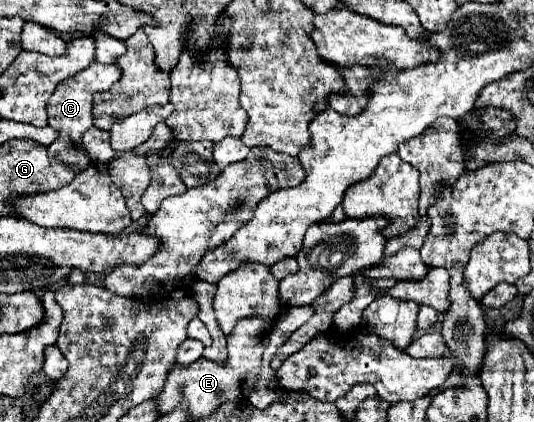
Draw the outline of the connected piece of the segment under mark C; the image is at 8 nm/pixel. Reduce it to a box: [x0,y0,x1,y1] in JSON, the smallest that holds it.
[48,61,120,171]

